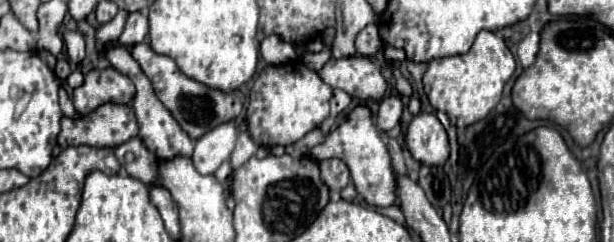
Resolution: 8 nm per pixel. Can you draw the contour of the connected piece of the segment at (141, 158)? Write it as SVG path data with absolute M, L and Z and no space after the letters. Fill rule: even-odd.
M137 136L131 138L131 140L127 140L127 142L123 142L123 144L119 144L119 146L115 146L113 152L115 152L117 160L123 164L123 168L133 178L139 178L145 184L151 184L157 178L157 158L155 158L155 154L151 154L143 146L143 142ZM127 152L131 152L135 156L133 162L127 162L125 160L125 154Z

